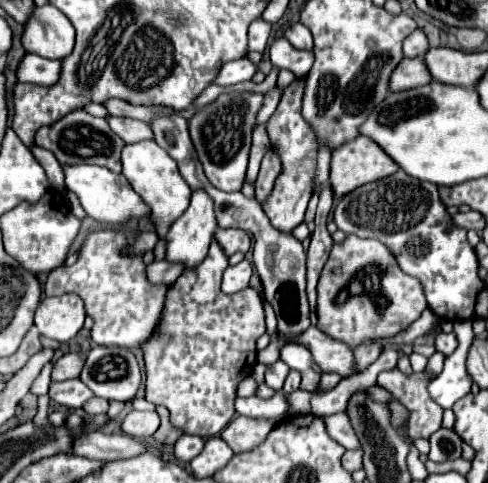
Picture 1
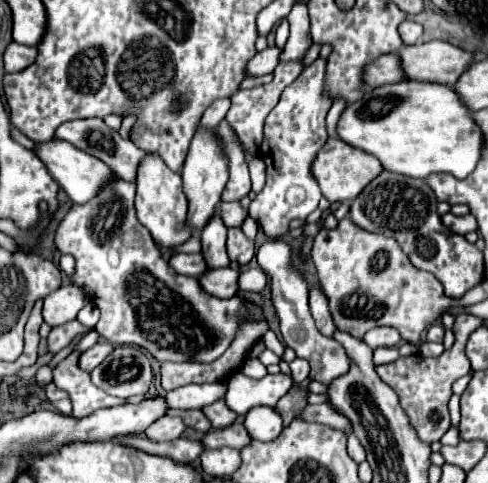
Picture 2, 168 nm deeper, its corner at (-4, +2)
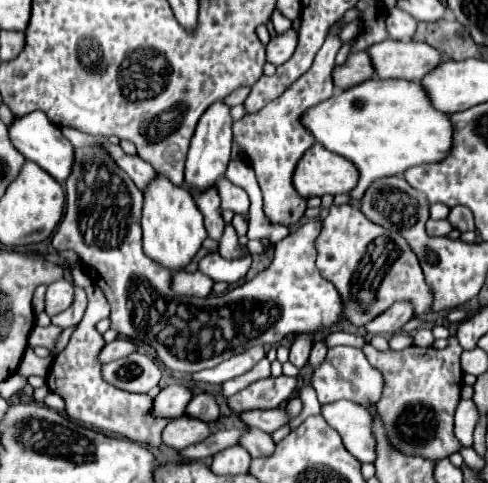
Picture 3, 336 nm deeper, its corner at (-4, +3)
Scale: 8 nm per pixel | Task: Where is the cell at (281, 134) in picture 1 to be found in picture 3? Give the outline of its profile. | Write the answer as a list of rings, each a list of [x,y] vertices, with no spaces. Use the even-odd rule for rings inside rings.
[[[342,26],[334,28],[322,48],[316,54],[316,60],[308,72],[304,72],[282,96],[274,98],[262,112],[246,114],[242,120],[234,122],[234,142],[244,152],[246,160],[256,172],[262,196],[264,196],[264,212],[272,222],[294,226],[302,220],[306,212],[306,198],[302,198],[294,186],[292,186],[292,174],[302,158],[302,154],[314,144],[314,138],[306,128],[300,124],[300,116],[304,110],[328,100],[334,94],[332,84],[332,70],[334,70],[334,58],[340,50],[340,30]]]

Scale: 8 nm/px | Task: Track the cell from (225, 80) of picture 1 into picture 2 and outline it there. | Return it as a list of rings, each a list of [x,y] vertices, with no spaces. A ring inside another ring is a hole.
[[[268,47],[262,53],[256,53],[256,57],[252,57],[246,63],[246,75],[260,77],[260,75],[266,75],[266,73],[272,73],[274,67],[278,65],[278,55],[280,55],[278,47]]]

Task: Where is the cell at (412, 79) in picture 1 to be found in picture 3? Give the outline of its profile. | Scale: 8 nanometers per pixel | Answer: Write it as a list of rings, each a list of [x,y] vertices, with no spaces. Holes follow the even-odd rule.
[[[364,50],[352,52],[346,58],[346,62],[342,66],[336,66],[332,72],[332,80],[338,90],[346,90],[354,84],[360,84],[360,82],[368,80],[370,76],[374,76],[374,68]]]

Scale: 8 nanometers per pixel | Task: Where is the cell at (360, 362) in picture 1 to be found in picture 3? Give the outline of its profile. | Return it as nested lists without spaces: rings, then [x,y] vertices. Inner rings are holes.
[[[400,302],[400,304],[392,304],[386,312],[382,312],[382,316],[376,316],[374,320],[370,320],[370,324],[366,324],[366,330],[370,334],[394,334],[400,332],[400,328],[414,318],[414,308],[412,304]]]

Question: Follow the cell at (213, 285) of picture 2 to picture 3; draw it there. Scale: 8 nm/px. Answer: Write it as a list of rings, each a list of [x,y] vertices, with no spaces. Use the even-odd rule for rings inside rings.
[[[178,272],[172,274],[172,288],[182,296],[208,296],[212,292],[214,282],[202,272]]]

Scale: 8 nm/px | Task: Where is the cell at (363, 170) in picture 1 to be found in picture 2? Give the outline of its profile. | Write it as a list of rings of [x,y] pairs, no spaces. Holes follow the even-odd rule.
[[[328,139],[328,143],[320,149],[320,153],[312,165],[312,173],[318,179],[322,195],[328,201],[340,201],[340,203],[352,201],[382,171],[384,171],[382,163],[374,155],[362,153],[362,149],[354,149],[352,145],[344,145],[344,141],[338,141],[338,139]]]

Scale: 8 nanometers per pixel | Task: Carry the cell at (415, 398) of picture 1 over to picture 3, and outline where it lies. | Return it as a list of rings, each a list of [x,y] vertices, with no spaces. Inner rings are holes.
[[[456,336],[450,338],[448,348],[418,348],[410,346],[400,352],[376,350],[372,344],[364,344],[364,354],[372,366],[376,366],[386,380],[380,402],[376,404],[378,416],[386,426],[386,436],[398,452],[406,456],[422,456],[428,460],[448,458],[458,452],[462,444],[454,436],[454,410],[460,402],[460,354],[462,348]]]

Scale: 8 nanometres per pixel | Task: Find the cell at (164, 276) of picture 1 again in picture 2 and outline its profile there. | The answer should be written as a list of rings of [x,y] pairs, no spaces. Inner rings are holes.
[[[190,253],[190,255],[172,255],[168,265],[180,273],[180,275],[190,275],[190,277],[198,277],[206,271],[206,263],[202,259],[200,253]]]

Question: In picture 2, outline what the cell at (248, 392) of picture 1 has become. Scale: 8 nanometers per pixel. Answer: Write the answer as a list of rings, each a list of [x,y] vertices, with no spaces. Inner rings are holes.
[[[240,371],[228,379],[226,405],[238,415],[246,415],[248,409],[256,405],[274,407],[278,399],[290,389],[294,381],[286,373],[266,375],[262,379],[252,379],[242,375]]]

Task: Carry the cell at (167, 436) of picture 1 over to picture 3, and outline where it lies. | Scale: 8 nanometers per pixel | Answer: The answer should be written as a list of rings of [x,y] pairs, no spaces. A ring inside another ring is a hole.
[[[200,392],[200,394],[196,394],[196,396],[190,400],[190,404],[188,404],[188,408],[186,408],[186,414],[194,416],[194,418],[200,418],[200,420],[204,420],[204,422],[214,422],[214,420],[218,420],[218,404],[216,404],[214,394],[210,394],[210,392]]]

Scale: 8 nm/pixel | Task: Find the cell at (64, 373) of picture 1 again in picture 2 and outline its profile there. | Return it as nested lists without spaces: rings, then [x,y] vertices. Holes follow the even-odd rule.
[[[100,341],[100,343],[96,343],[94,347],[90,347],[88,351],[84,351],[84,353],[80,355],[78,367],[82,367],[84,371],[92,371],[94,365],[100,365],[100,363],[112,353],[112,349],[114,349],[114,345],[108,343],[108,341]]]

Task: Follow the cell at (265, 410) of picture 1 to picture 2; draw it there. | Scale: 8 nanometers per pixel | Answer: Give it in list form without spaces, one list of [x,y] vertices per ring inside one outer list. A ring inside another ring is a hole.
[[[260,405],[260,407],[250,409],[250,413],[246,413],[244,427],[246,427],[246,431],[250,431],[252,439],[272,441],[282,431],[282,417],[272,407]]]

